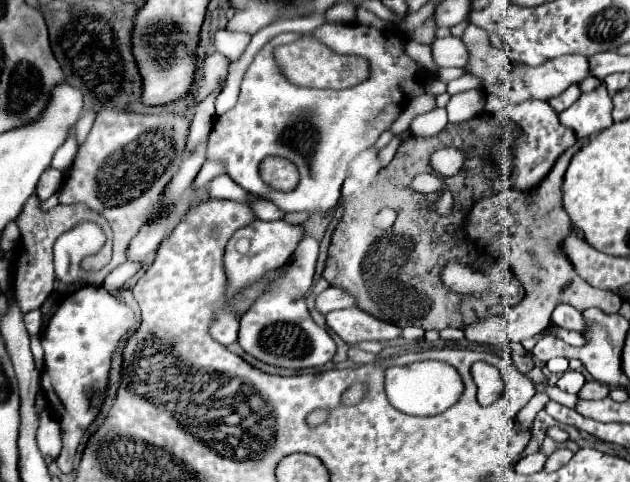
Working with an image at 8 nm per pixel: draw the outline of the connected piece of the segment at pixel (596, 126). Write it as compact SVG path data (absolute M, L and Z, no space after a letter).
M604 83L590 91L582 93L576 103L558 115L564 127L576 131L576 139L588 139L612 125L612 101Z

